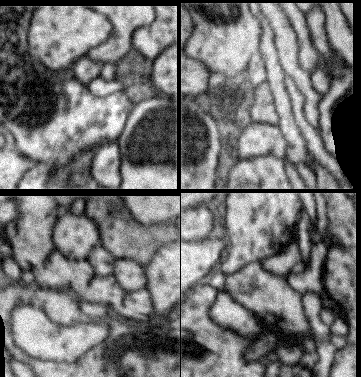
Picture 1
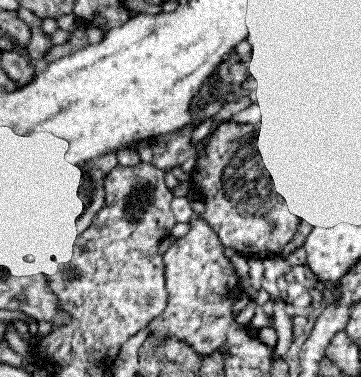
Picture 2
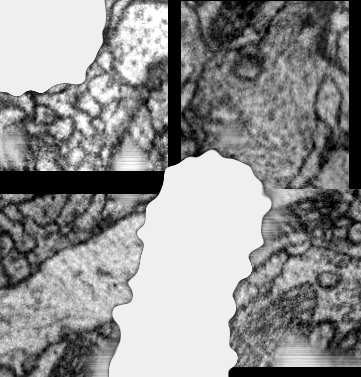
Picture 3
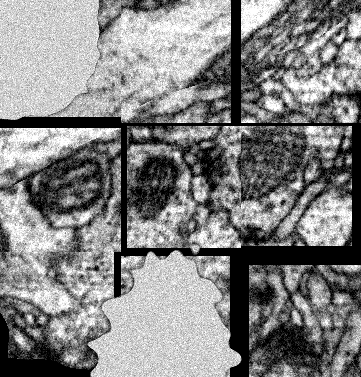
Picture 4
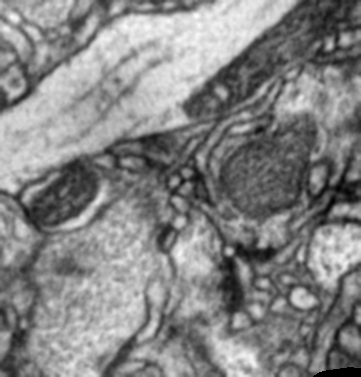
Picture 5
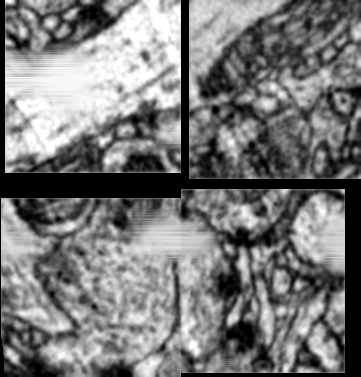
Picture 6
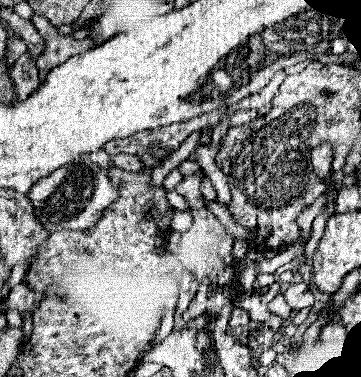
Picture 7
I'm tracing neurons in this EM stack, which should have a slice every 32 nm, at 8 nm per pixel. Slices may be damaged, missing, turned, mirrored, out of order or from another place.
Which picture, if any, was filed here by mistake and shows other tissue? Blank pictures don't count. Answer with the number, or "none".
1

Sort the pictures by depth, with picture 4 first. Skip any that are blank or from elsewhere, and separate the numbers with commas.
4, 6, 2, 5, 7, 3

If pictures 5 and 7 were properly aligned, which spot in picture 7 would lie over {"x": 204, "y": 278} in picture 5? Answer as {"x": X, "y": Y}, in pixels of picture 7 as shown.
{"x": 211, "y": 278}

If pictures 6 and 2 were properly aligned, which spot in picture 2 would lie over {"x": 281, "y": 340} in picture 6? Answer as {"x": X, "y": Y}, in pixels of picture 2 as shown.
{"x": 299, "y": 346}

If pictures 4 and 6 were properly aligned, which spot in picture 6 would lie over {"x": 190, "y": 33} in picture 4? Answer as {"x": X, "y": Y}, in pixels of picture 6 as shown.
{"x": 208, "y": 22}

